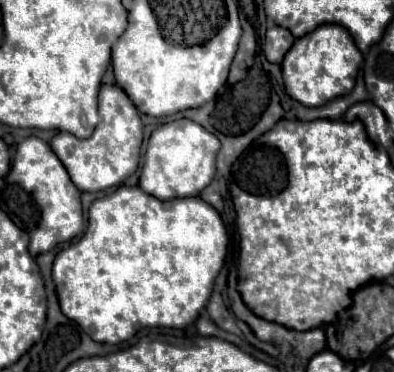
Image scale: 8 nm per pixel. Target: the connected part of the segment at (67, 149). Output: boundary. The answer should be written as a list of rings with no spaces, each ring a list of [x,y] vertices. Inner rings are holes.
[[[118,84],[100,86],[98,94],[98,112],[102,122],[94,128],[94,134],[86,140],[80,140],[68,132],[58,132],[50,146],[56,156],[66,166],[70,180],[80,192],[98,192],[122,184],[140,162],[140,144],[142,144],[142,120],[132,100]]]

